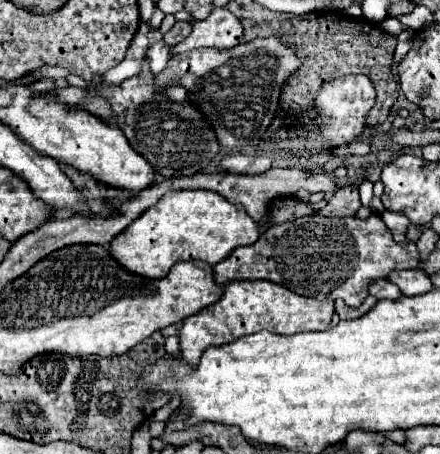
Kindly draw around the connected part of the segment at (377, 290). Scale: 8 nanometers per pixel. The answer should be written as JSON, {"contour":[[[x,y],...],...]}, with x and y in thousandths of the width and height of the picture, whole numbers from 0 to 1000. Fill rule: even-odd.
{"contour":[[[857,617],[857,621],[848,621],[839,630],[839,648],[852,652],[857,661],[907,661],[916,652],[911,639],[898,626],[889,626],[884,617]]]}

